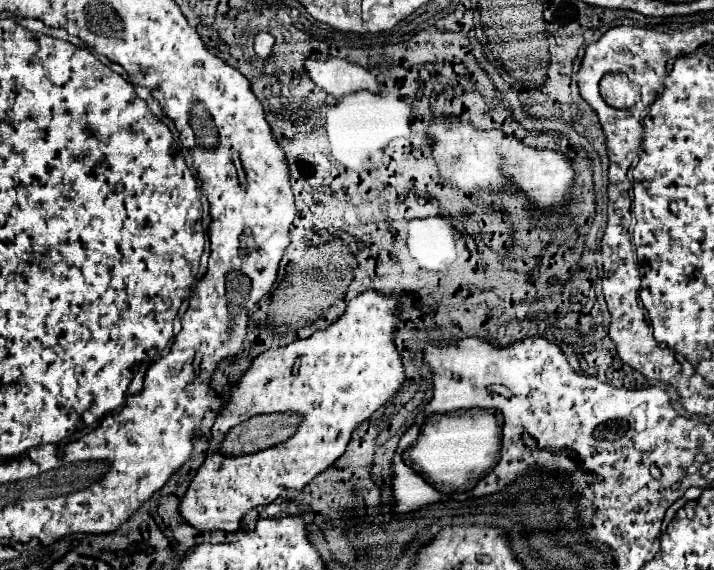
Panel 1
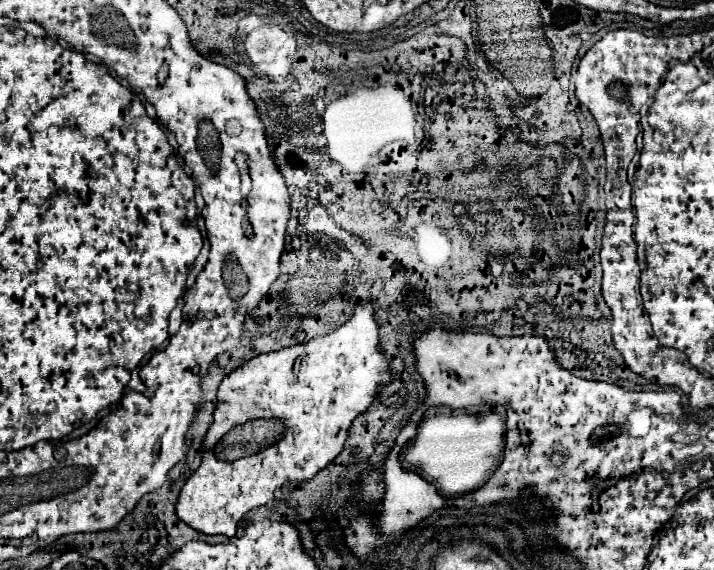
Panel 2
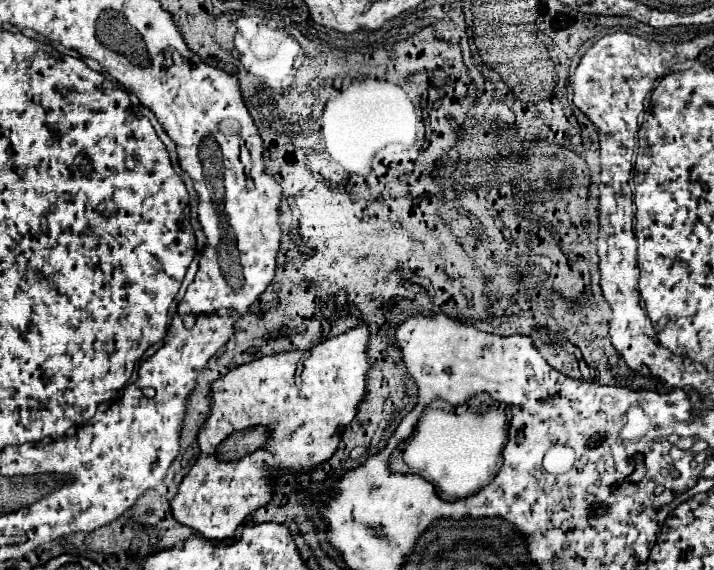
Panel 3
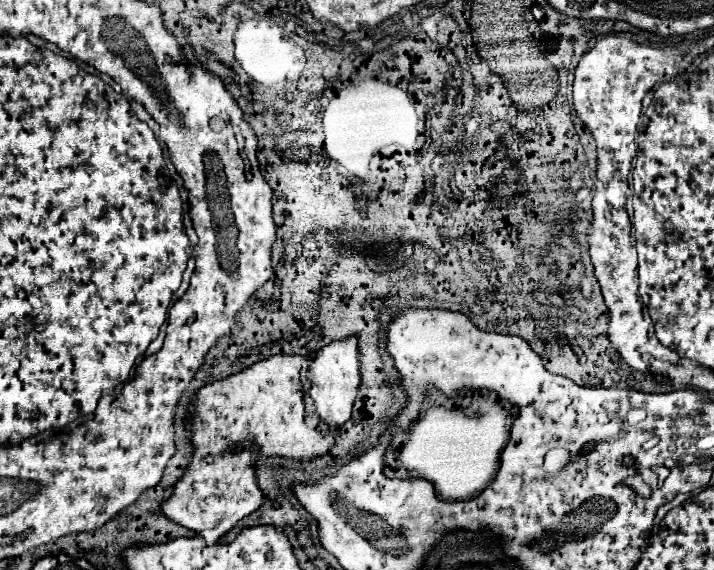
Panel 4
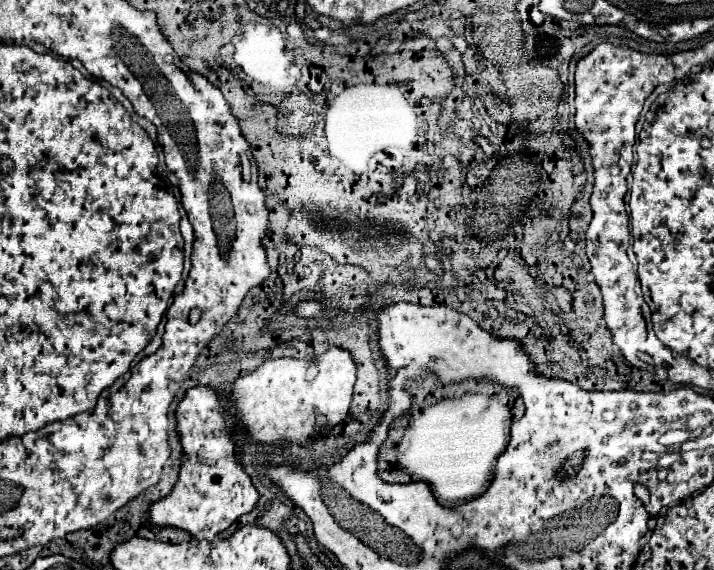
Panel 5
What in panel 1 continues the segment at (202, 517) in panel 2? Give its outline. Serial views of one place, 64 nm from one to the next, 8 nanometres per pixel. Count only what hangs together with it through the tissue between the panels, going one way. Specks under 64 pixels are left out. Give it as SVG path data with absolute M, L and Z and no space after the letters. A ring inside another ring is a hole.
M364 292L352 298L344 316L326 330L256 356L250 368L230 388L228 402L220 408L212 426L206 462L198 468L180 502L180 516L196 530L234 532L248 510L270 504L286 488L304 488L312 478L332 466L344 454L352 430L384 406L406 380L402 360L392 344L398 314L396 296ZM272 412L302 416L296 434L256 454L228 458L216 452L232 426L256 414Z

